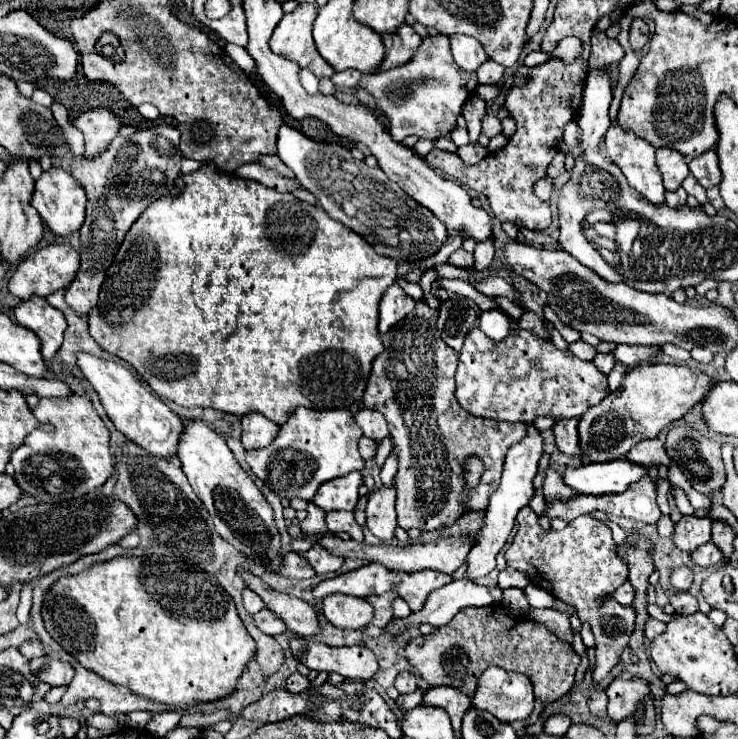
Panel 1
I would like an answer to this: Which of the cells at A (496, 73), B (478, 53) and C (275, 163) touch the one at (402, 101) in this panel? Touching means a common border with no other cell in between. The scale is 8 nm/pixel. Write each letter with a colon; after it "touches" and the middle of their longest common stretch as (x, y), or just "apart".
A: touches (476, 78)
B: touches (455, 61)
C: apart

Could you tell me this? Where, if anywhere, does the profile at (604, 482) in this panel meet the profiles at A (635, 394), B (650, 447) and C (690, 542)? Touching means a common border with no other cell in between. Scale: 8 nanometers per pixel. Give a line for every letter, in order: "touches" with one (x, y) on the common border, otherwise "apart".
A: touches (604, 461)
B: touches (635, 462)
C: apart

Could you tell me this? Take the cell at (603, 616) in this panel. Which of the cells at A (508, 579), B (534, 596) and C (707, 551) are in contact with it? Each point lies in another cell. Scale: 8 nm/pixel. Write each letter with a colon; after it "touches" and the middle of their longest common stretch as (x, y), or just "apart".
A: touches (520, 571)
B: touches (544, 589)
C: apart

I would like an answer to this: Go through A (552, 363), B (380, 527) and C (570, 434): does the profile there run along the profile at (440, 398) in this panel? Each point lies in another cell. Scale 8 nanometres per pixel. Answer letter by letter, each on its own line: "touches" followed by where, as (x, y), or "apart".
A: touches (471, 412)
B: touches (394, 502)
C: apart

